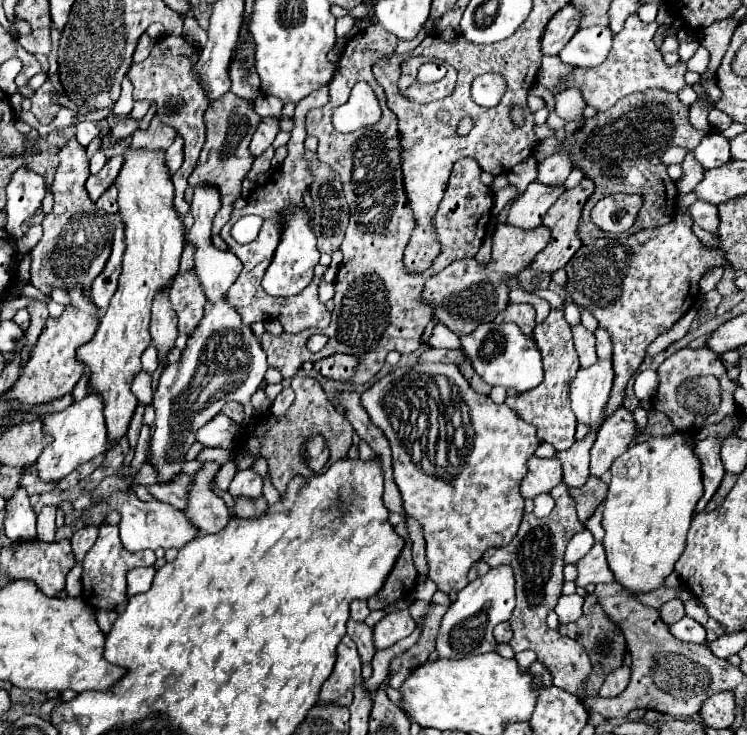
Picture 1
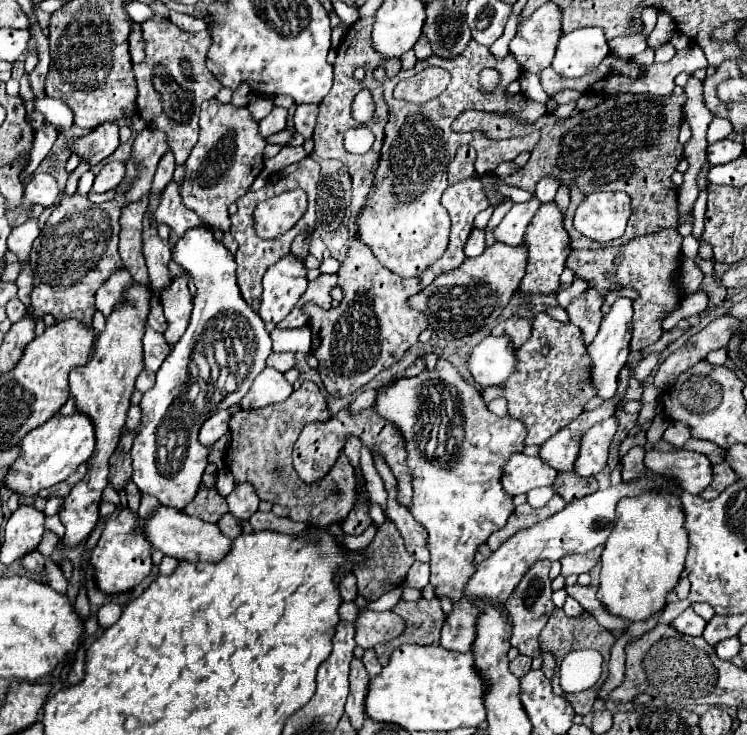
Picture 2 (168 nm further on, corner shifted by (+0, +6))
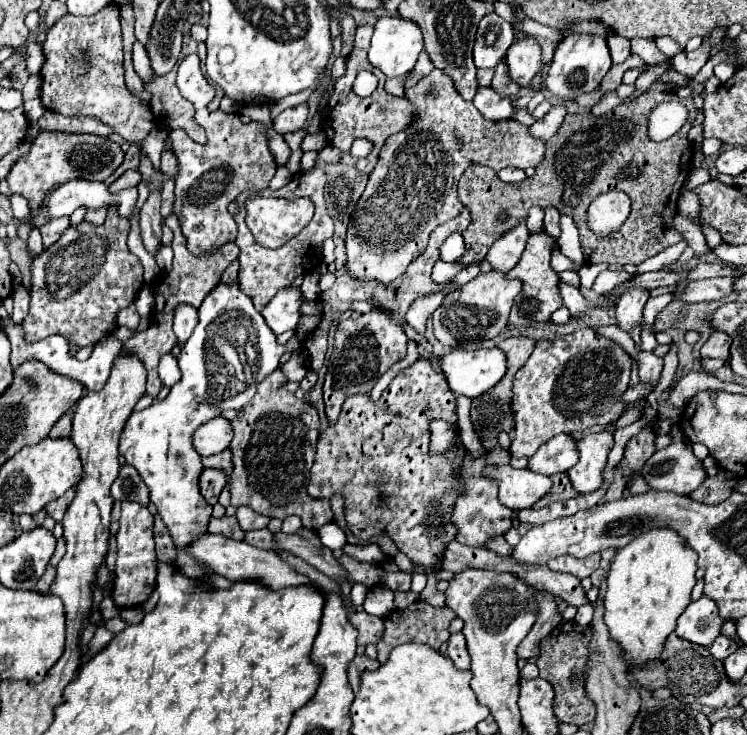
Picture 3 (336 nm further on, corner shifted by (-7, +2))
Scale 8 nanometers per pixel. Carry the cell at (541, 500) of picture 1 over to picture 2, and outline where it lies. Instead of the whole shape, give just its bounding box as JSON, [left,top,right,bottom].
[527,488,549,508]

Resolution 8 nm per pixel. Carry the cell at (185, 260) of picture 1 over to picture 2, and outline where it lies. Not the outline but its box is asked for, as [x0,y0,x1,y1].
[161,274,193,346]

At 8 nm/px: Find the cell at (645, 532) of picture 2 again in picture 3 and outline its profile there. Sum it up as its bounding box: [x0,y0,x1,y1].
[604,528,698,668]

